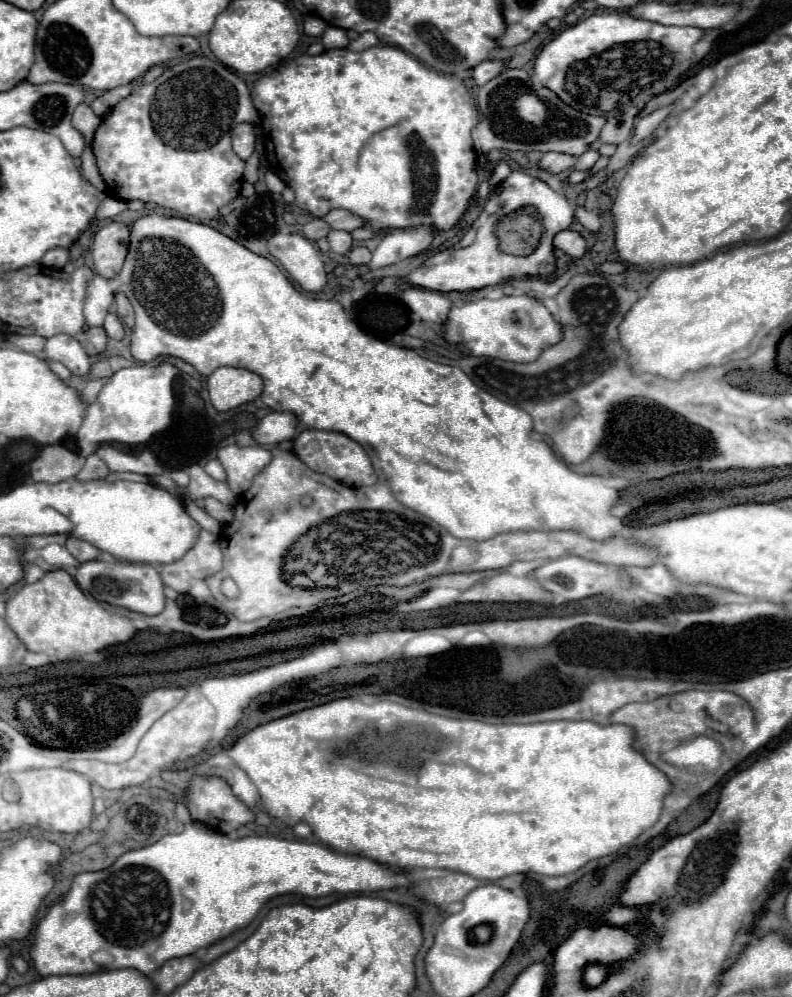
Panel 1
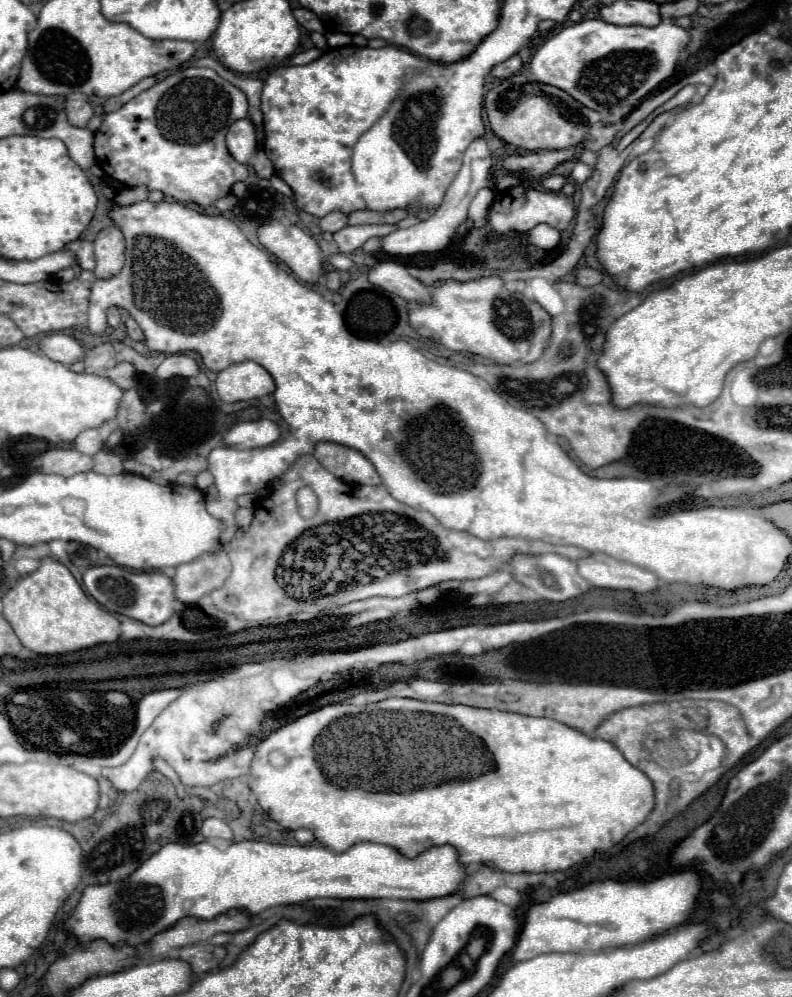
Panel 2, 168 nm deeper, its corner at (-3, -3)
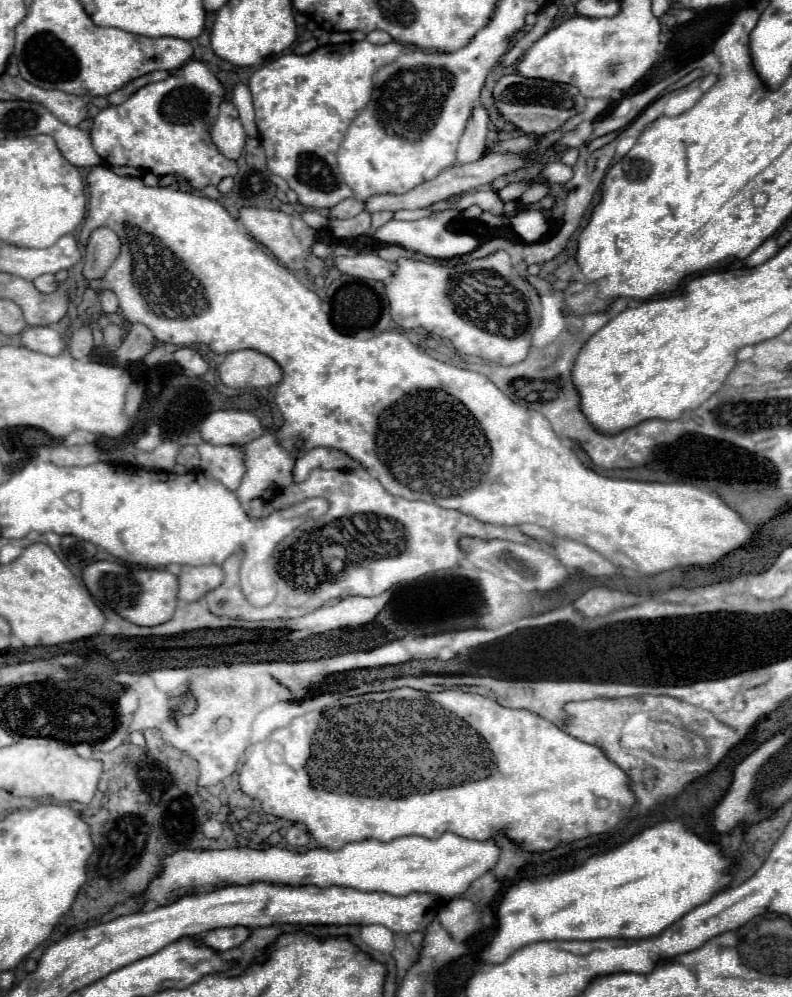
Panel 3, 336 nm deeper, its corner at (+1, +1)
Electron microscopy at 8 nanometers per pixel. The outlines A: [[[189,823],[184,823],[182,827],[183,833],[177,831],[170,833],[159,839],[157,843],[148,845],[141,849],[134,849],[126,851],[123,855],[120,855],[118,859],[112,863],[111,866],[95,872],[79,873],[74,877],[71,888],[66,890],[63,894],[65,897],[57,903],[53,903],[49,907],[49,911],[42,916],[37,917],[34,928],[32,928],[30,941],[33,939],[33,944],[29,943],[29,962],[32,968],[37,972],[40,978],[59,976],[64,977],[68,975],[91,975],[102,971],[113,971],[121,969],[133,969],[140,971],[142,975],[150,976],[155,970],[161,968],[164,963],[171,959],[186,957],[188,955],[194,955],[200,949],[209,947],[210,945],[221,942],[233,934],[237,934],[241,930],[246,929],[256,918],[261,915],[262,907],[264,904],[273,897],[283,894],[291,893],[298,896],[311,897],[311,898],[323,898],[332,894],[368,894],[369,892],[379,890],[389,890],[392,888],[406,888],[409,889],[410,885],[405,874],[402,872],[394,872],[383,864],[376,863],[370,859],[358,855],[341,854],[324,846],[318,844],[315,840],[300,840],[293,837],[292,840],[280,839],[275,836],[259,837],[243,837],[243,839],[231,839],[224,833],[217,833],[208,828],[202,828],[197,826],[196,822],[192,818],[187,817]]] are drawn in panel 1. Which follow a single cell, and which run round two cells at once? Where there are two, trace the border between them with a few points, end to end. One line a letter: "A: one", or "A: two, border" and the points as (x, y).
A: one

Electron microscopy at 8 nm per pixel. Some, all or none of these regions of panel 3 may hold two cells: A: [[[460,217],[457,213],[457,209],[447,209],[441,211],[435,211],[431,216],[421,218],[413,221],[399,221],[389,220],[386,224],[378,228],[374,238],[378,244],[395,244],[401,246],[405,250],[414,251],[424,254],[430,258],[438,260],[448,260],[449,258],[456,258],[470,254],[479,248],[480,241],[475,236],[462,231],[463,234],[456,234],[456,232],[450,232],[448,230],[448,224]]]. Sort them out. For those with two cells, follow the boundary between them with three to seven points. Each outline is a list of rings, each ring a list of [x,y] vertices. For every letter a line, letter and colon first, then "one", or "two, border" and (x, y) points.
A: one

